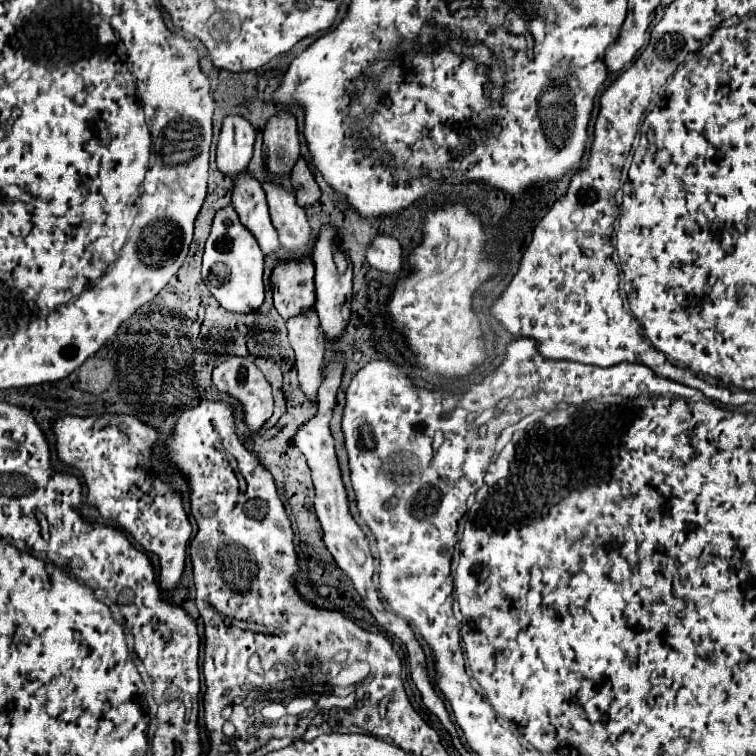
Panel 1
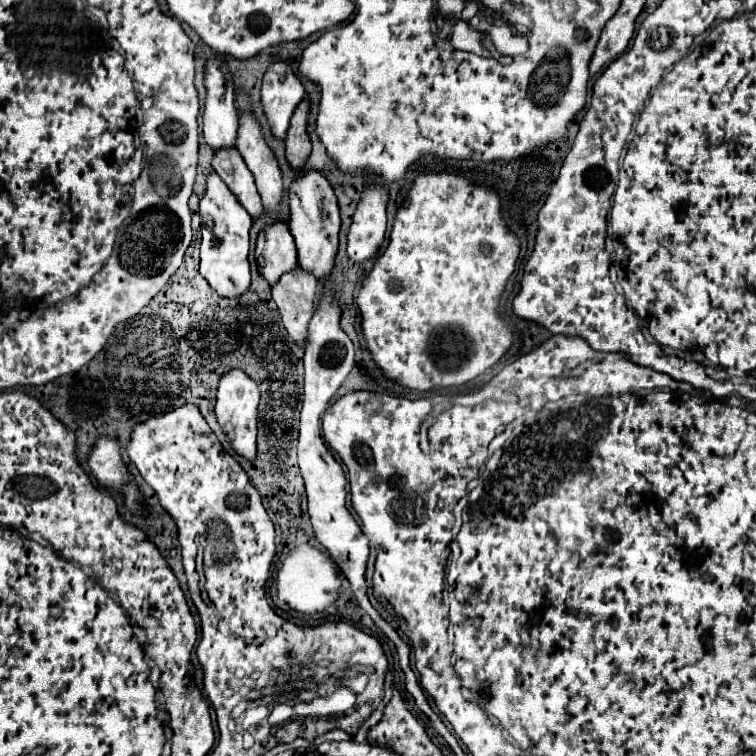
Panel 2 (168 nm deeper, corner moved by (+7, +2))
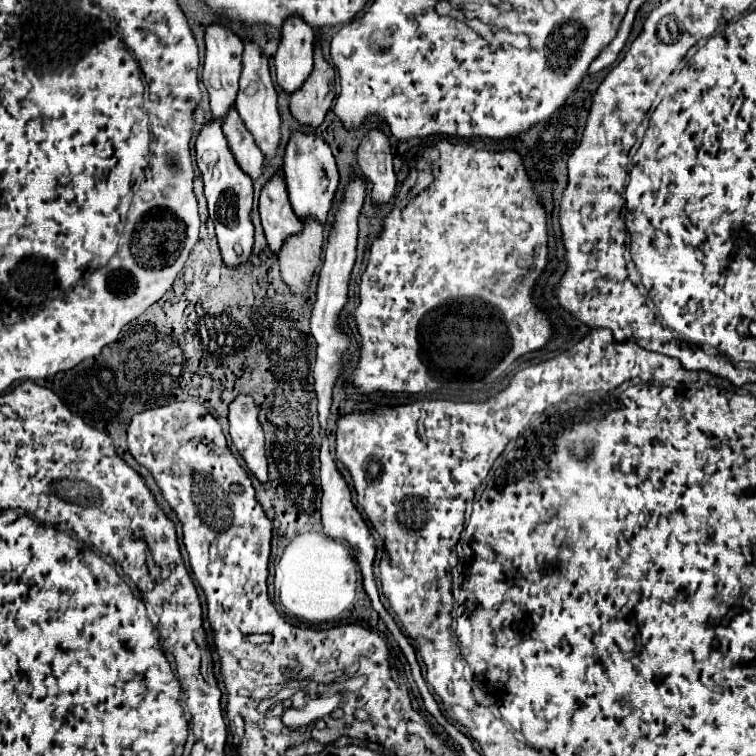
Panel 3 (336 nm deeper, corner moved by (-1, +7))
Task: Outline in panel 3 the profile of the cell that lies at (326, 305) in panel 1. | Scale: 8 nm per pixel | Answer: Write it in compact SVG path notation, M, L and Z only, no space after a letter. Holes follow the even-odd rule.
M294 133L284 153L284 179L286 179L292 209L298 215L298 219L312 217L314 221L324 223L332 209L334 195L338 189L338 181L340 181L330 147L320 137Z

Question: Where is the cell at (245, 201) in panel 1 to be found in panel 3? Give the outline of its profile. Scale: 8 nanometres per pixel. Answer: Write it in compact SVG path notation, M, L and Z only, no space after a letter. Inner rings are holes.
M232 109L232 113L228 113L228 117L222 125L222 131L224 131L228 147L236 159L236 163L240 165L240 169L244 173L248 173L252 179L258 179L262 175L264 155L252 141L252 135L248 133L248 129L244 129L244 123L240 121L236 109Z

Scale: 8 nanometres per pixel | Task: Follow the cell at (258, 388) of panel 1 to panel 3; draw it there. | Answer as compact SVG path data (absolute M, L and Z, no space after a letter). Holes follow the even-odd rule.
M238 395L230 403L230 437L238 453L244 457L248 469L258 481L268 479L264 431L258 421L258 407L250 395Z

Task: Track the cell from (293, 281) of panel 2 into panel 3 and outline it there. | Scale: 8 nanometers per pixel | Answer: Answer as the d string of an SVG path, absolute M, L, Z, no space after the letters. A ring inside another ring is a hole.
M304 221L302 233L284 243L282 253L278 255L280 273L294 297L304 297L308 293L310 281L320 263L322 243L322 225L316 221Z

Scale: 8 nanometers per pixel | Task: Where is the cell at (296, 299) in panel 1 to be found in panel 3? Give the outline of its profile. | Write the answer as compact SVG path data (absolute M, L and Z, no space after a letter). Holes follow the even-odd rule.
M278 175L266 183L260 195L260 219L272 253L280 253L286 239L302 231L302 221L292 211L284 177Z

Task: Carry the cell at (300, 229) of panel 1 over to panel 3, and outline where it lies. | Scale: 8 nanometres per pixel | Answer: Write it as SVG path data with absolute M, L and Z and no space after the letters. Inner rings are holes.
M254 43L244 45L244 57L242 57L242 77L240 77L240 93L236 97L236 111L240 119L244 121L246 129L254 137L254 143L262 151L264 159L270 161L276 157L278 145L280 145L280 113L276 107L276 89L270 77L268 59L262 55L262 51Z

